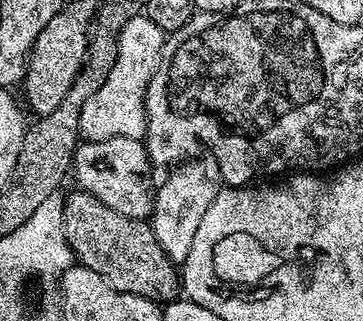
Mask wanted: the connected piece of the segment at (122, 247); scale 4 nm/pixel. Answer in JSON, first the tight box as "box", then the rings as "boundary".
{"box":[64,190,182,302],"boundary":[[[83,190],[67,193],[64,202],[64,233],[72,248],[72,255],[83,267],[94,270],[104,283],[114,290],[141,296],[147,300],[167,302],[182,288],[177,265],[158,246],[154,230],[147,219],[135,220],[110,210],[98,198]]]}

